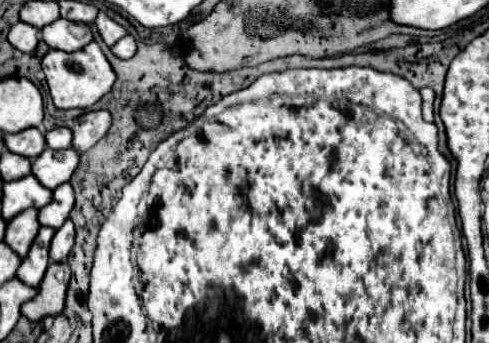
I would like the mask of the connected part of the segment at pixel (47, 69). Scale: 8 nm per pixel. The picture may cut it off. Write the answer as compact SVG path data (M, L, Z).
M95 41L73 53L49 49L41 59L41 69L45 73L53 105L57 109L71 109L71 107L89 109L103 95L107 95L111 91L111 85L115 83L115 73Z

